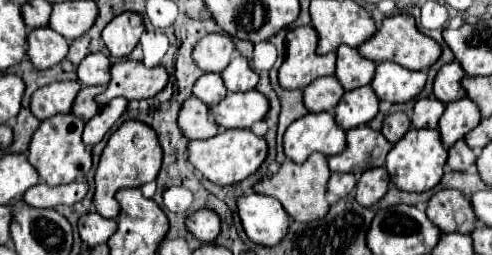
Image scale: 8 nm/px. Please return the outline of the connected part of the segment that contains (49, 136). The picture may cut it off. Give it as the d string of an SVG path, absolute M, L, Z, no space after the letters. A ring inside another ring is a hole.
M57 114L43 120L37 132L33 134L27 158L47 186L61 186L67 182L85 180L87 172L91 170L93 156L91 148L83 144L81 134L83 134L83 120L73 114Z

